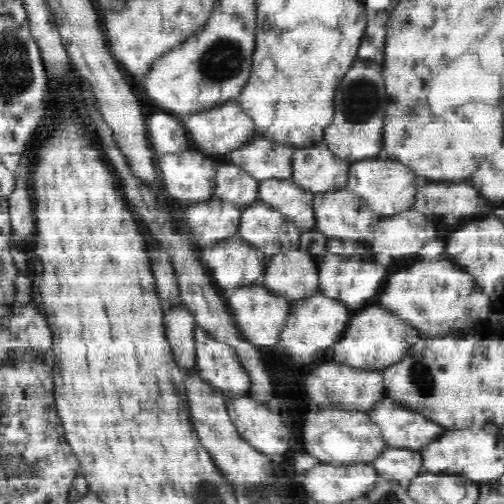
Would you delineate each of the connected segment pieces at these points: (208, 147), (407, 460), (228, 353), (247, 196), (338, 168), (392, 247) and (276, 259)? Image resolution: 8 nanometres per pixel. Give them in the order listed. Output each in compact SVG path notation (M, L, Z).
M228 99L218 107L210 107L205 111L192 114L182 124L185 130L192 134L192 136L188 136L192 140L192 144L198 150L202 150L204 154L224 154L226 156L230 150L236 150L258 136L254 121L244 112L239 101L232 99Z
M386 446L372 463L379 476L407 484L422 473L421 451L410 447Z
M199 327L194 330L194 339L195 366L200 377L222 390L225 398L247 394L252 378L237 358L235 348L214 339Z
M222 162L215 174L214 196L230 204L259 201L259 180L232 162Z
M324 144L294 149L291 179L306 191L328 193L347 188L352 162L338 158Z
M412 208L394 216L380 217L366 246L372 246L382 256L406 256L418 254L428 240L436 236L433 223L424 214Z
M285 249L267 257L263 286L274 295L290 301L309 298L319 293L319 275L316 262L300 254L298 249Z

